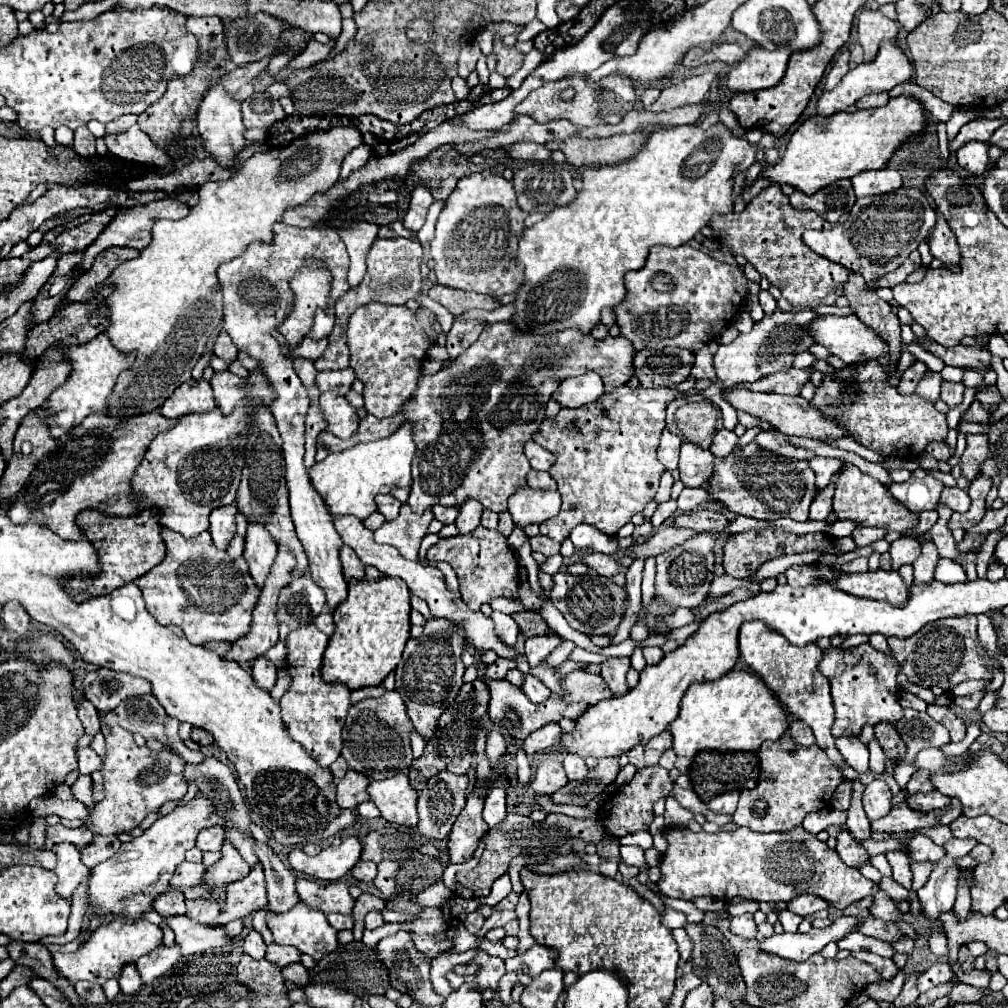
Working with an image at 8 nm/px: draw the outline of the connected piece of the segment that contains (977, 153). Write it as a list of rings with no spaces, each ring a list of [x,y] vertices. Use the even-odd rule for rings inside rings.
[[[968,142],[956,152],[960,168],[970,174],[984,174],[988,168],[988,146],[984,142]]]

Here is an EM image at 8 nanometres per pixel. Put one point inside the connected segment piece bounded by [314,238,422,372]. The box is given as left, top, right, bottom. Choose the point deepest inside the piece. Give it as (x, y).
(393, 277)

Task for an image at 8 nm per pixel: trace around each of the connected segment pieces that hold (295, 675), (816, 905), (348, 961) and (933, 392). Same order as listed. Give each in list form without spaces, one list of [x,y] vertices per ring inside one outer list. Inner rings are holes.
[[[314,624],[294,630],[286,638],[286,670],[292,676],[290,690],[282,696],[282,720],[288,734],[302,744],[302,748],[324,768],[328,768],[342,750],[342,726],[350,708],[350,688],[338,682],[326,682],[322,678],[322,658],[328,646],[328,636],[314,628]]]
[[[802,894],[788,902],[788,910],[794,914],[800,914],[800,916],[806,916],[806,914],[812,914],[812,912],[818,912],[824,908],[828,908],[828,902],[814,894]]]
[[[362,942],[338,946],[334,952],[318,960],[316,966],[310,968],[308,972],[312,976],[312,984],[330,984],[354,996],[384,996],[386,988],[390,988],[388,968],[378,958],[378,952],[374,952],[374,948],[366,948]]]
[[[928,370],[928,372],[922,376],[922,380],[918,382],[916,392],[922,394],[922,396],[926,396],[926,400],[936,402],[936,400],[940,398],[940,384],[942,384],[942,376],[940,376],[938,372],[930,372],[930,370]]]

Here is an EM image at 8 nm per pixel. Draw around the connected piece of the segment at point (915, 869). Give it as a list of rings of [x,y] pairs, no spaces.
[[[912,860],[912,890],[918,892],[926,882],[928,882],[928,876],[932,874],[932,870],[936,868],[936,862],[916,862]]]

